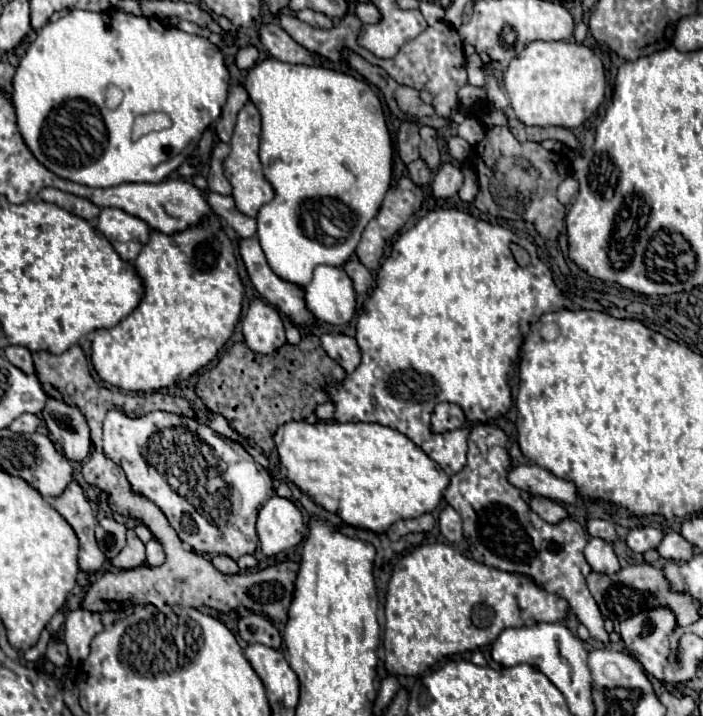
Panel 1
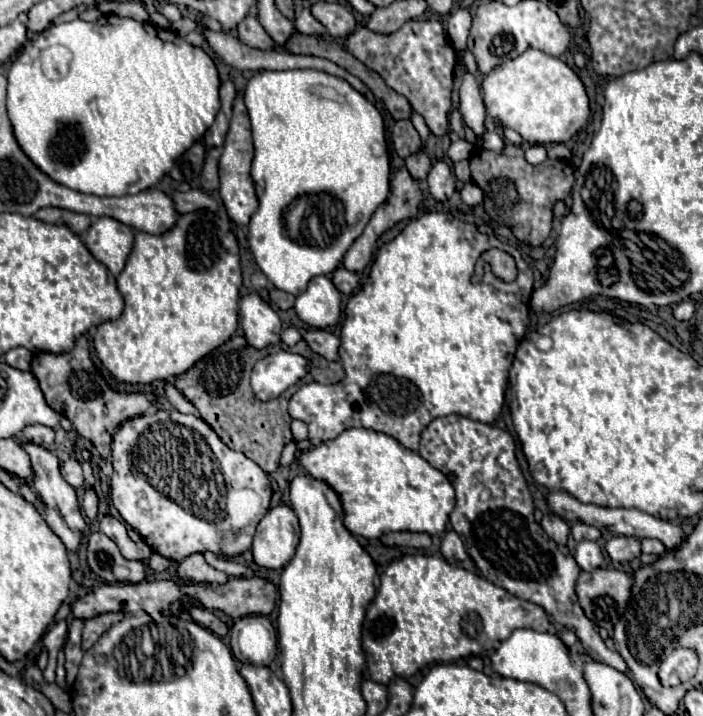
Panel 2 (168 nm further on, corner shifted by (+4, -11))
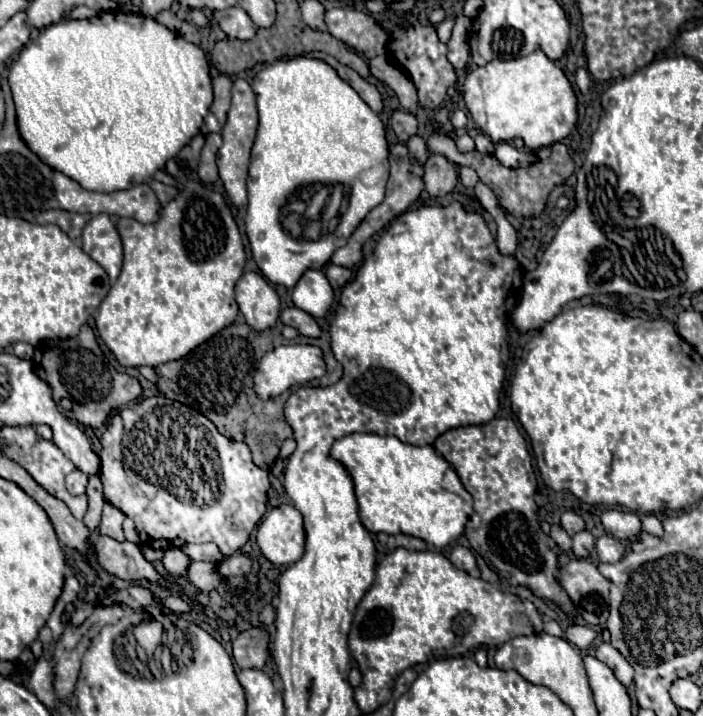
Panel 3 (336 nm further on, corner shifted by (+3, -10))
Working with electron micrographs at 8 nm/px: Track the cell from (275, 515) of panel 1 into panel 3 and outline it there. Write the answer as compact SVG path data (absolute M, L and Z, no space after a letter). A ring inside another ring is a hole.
M292 505L274 507L258 527L258 545L274 565L292 565L304 555L302 513Z

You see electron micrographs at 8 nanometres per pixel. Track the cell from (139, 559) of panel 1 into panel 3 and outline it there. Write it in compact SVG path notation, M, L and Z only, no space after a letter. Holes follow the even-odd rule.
M110 503L104 505L104 513L102 513L102 523L98 527L98 533L108 535L116 541L124 539L124 531L122 531L122 521L124 521L124 513L116 507L112 507Z

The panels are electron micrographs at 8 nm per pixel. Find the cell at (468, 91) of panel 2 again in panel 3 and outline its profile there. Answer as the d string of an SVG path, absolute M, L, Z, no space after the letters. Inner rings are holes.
M458 15L454 29L452 29L452 37L448 41L448 61L460 71L466 67L468 59L470 59L470 47L468 47L468 27L472 25L472 21L464 15Z

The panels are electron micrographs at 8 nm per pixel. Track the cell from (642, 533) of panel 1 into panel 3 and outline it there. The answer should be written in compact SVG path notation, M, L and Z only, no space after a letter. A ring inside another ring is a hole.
M602 535L600 539L596 539L596 553L598 553L598 559L602 563L616 563L624 557L624 543L618 541L616 537L612 535Z

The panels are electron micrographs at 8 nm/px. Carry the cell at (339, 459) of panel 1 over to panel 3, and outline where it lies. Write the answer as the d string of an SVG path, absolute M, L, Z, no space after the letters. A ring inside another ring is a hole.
M352 433L332 445L332 457L344 463L354 481L362 525L370 533L404 533L442 549L456 541L474 513L472 497L454 467L432 445L416 447L396 437Z

